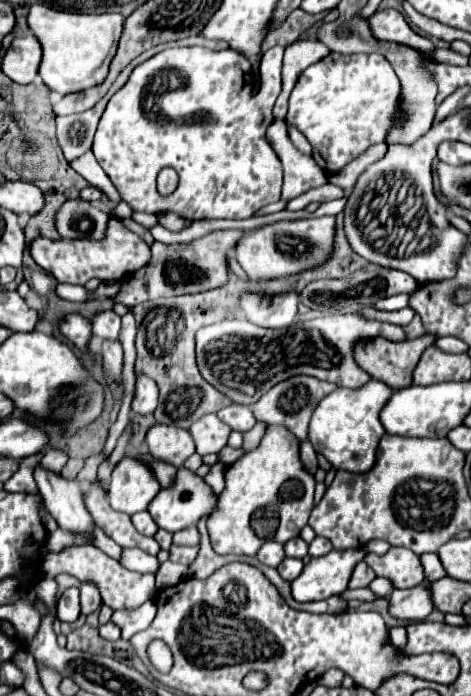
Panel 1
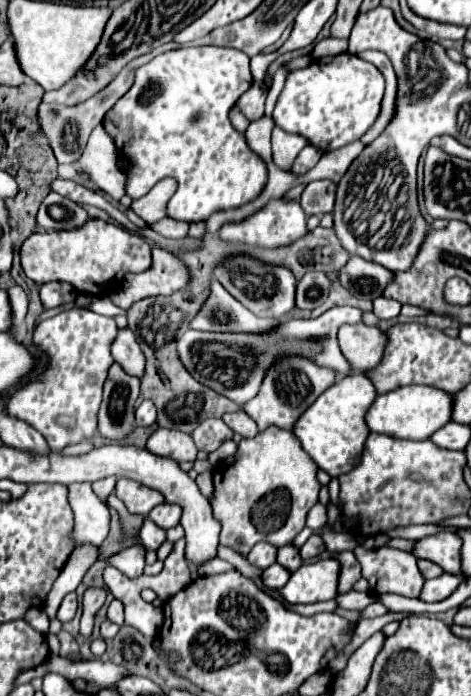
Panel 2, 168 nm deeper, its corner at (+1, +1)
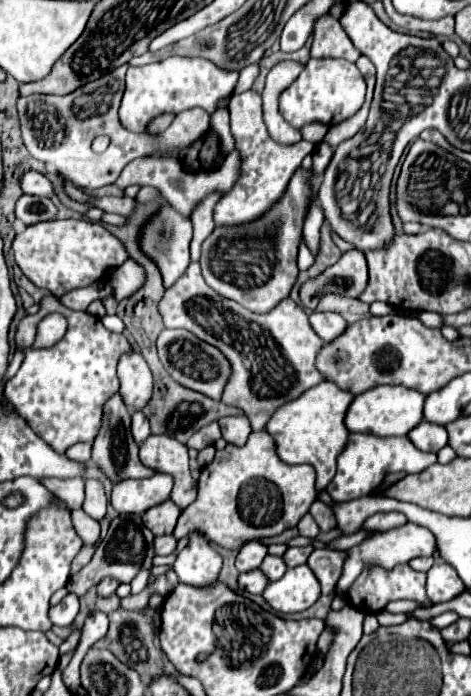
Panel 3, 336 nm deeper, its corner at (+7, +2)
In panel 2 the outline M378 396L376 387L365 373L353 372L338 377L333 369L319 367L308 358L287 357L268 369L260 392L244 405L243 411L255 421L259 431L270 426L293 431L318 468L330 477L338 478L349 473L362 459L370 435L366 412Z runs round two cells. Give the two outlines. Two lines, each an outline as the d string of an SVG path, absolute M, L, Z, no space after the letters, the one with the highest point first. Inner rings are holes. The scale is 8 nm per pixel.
M287 357L280 359L271 369L265 373L264 381L260 386L260 392L256 397L248 401L243 411L258 425L259 431L270 426L293 431L296 421L302 413L307 411L316 399L334 385L337 381L337 373L333 369L325 369L316 365L315 361L302 357Z
M353 372L345 377L339 376L334 385L326 389L296 421L293 432L300 440L302 449L330 477L338 478L359 465L366 439L370 435L366 412L378 396L367 374Z

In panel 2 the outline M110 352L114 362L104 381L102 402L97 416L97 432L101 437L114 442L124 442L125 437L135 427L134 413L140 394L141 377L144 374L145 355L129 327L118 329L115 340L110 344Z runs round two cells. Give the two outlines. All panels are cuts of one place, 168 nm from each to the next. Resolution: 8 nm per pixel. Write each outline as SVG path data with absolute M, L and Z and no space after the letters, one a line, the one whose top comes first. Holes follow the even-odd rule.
M129 327L118 329L115 340L110 344L110 352L114 362L121 365L126 373L139 378L143 376L145 355L132 329Z
M116 362L104 381L101 407L97 416L97 432L114 442L124 442L134 430L136 400L141 378L130 375Z

